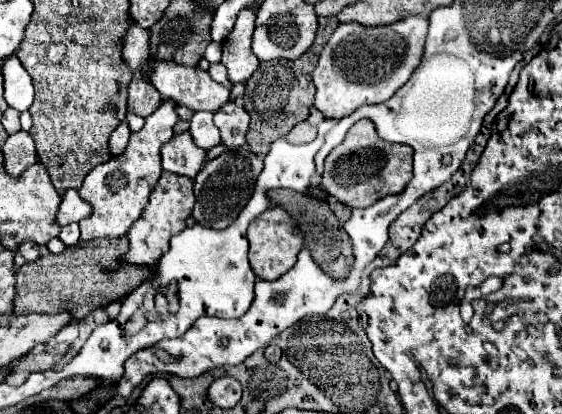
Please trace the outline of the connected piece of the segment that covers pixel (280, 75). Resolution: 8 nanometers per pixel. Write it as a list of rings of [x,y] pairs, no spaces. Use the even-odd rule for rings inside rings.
[[[321,16],[319,30],[313,46],[299,56],[297,60],[275,60],[275,62],[261,62],[253,76],[245,82],[245,110],[251,116],[251,126],[247,132],[247,144],[255,154],[267,154],[271,142],[285,136],[295,124],[307,120],[309,108],[313,106],[315,84],[311,80],[313,64],[317,64],[319,54],[327,42],[327,38],[339,26],[337,16]]]

